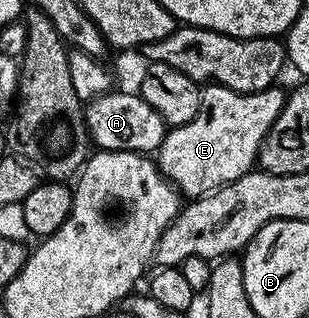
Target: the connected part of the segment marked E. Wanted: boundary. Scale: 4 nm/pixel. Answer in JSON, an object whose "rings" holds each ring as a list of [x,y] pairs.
{"rings":[[[219,84],[205,85],[196,118],[179,128],[170,128],[157,150],[156,163],[163,176],[183,197],[197,198],[248,174],[255,167],[264,138],[286,97],[287,93],[278,86],[262,92],[237,92]]]}

